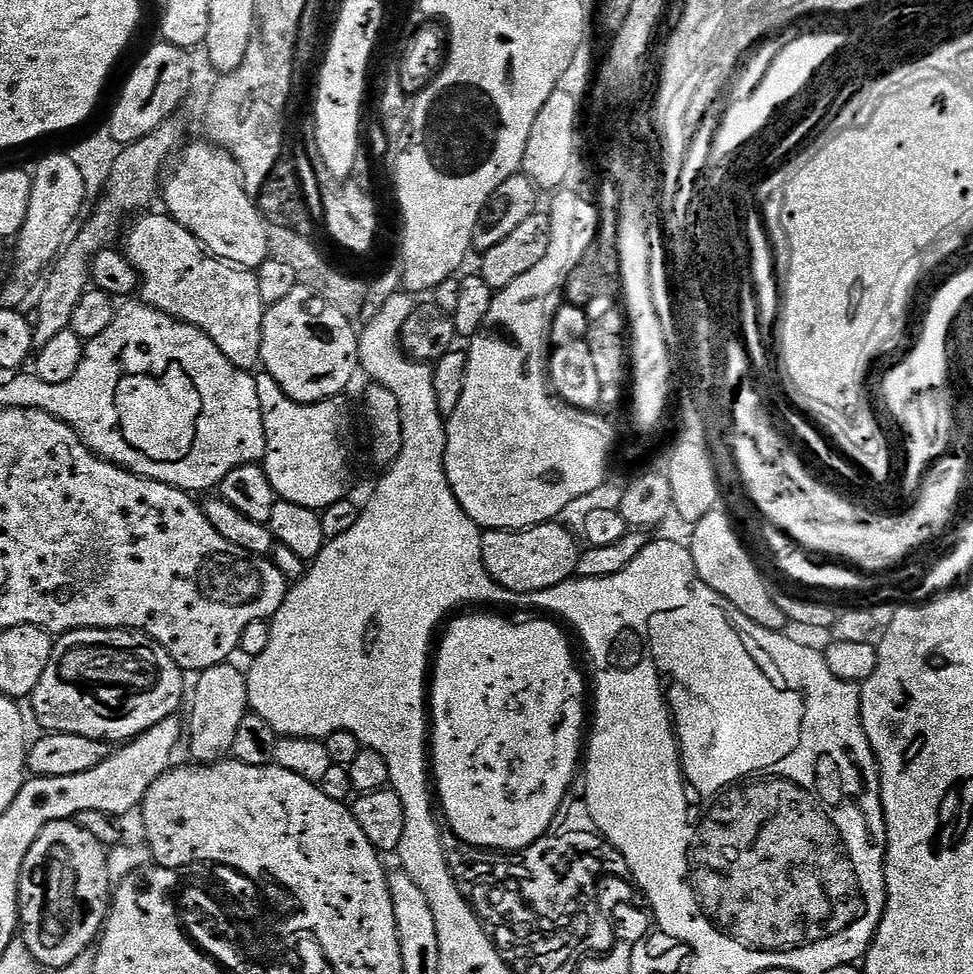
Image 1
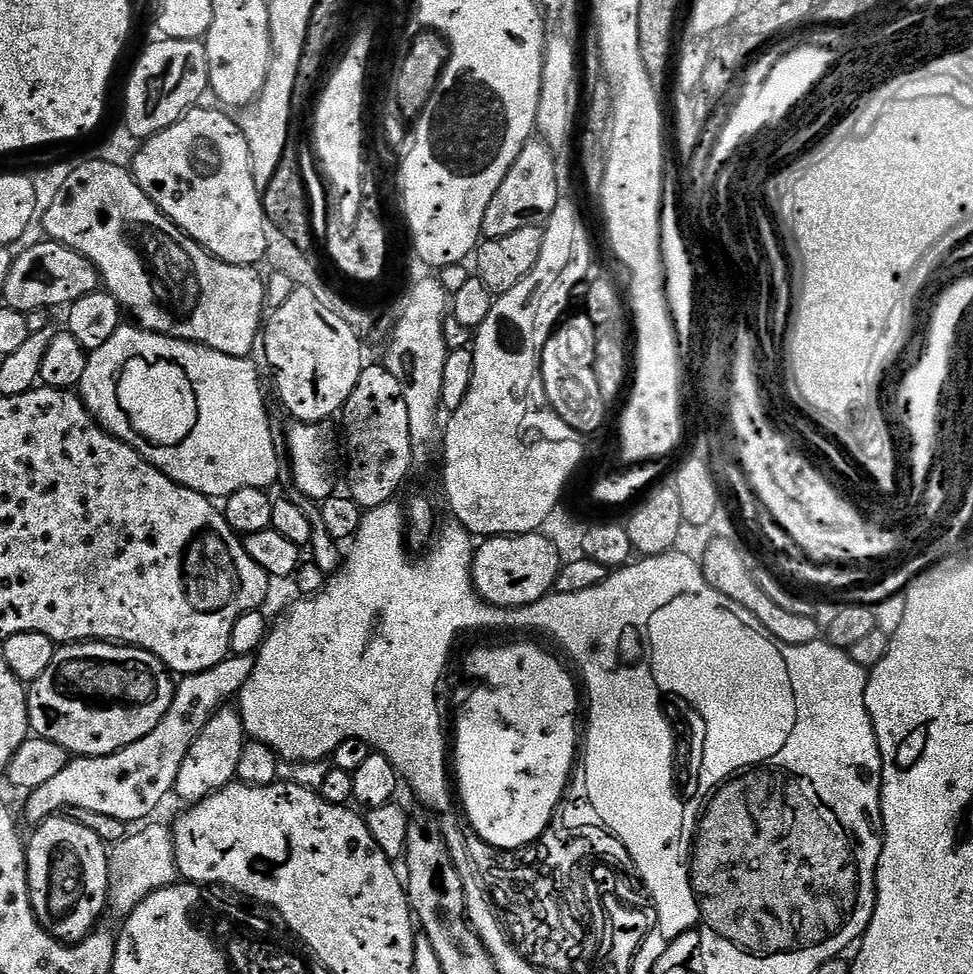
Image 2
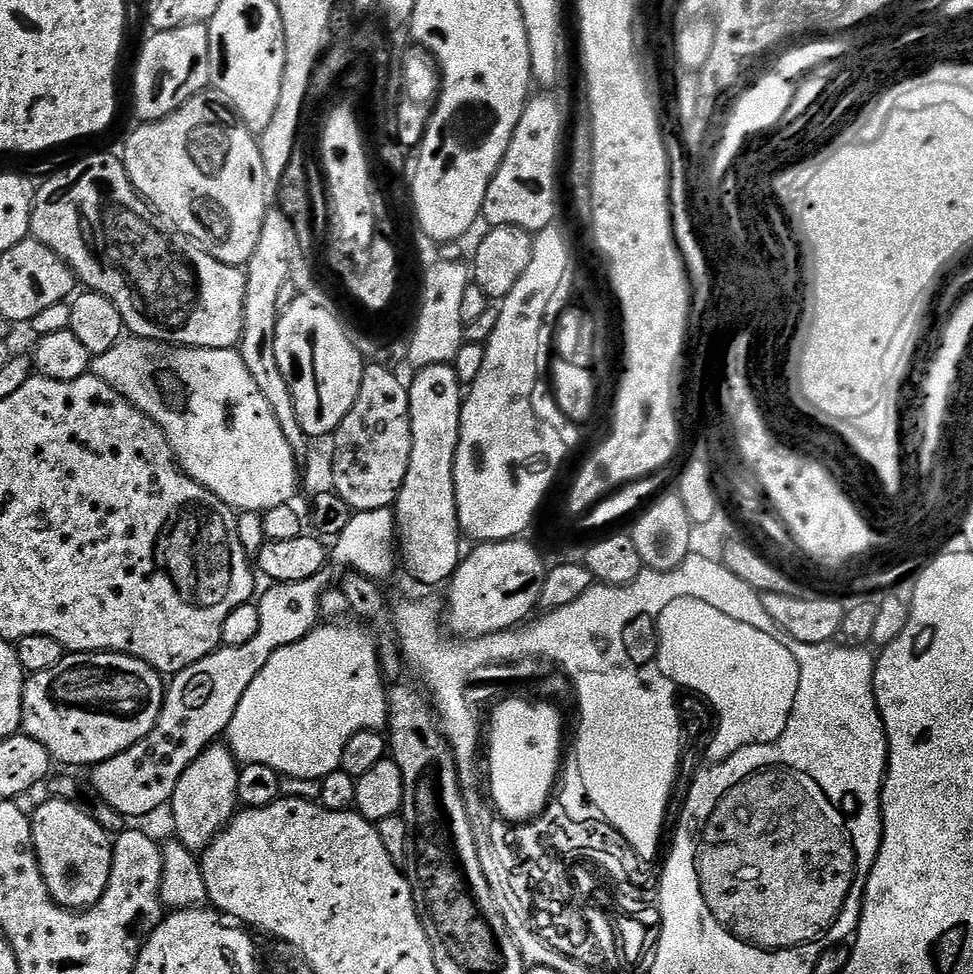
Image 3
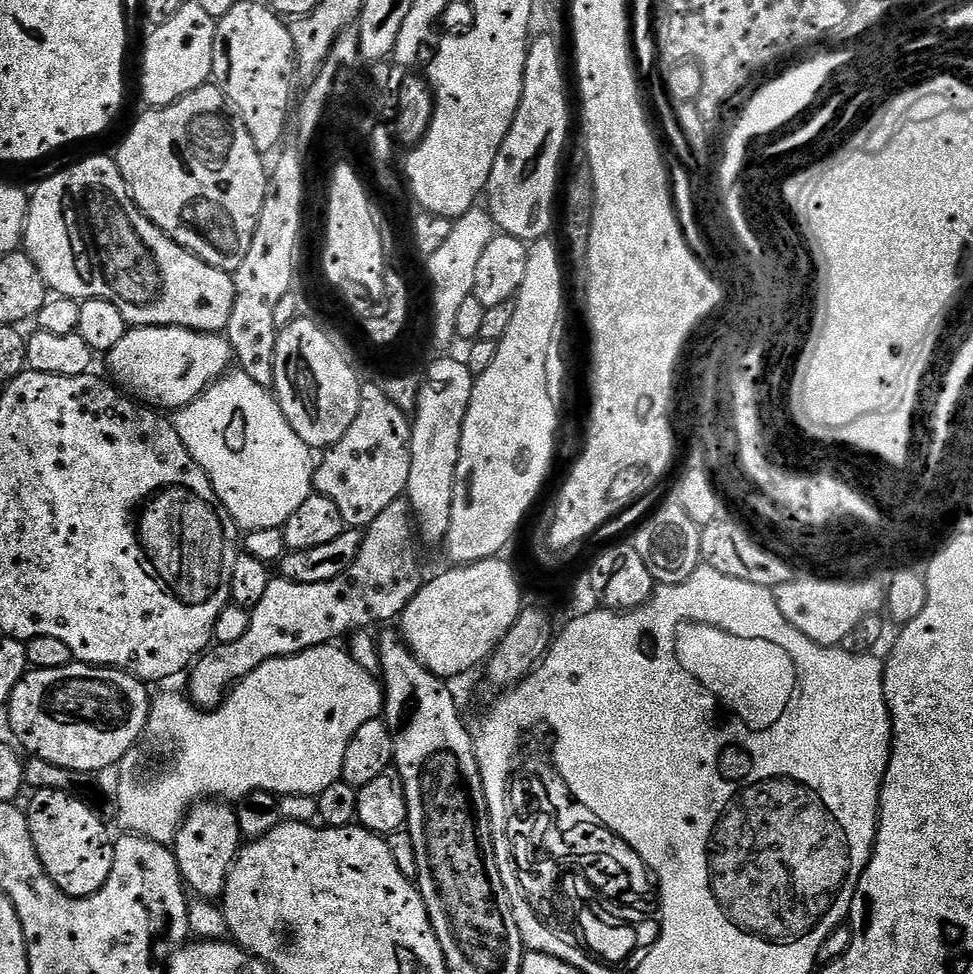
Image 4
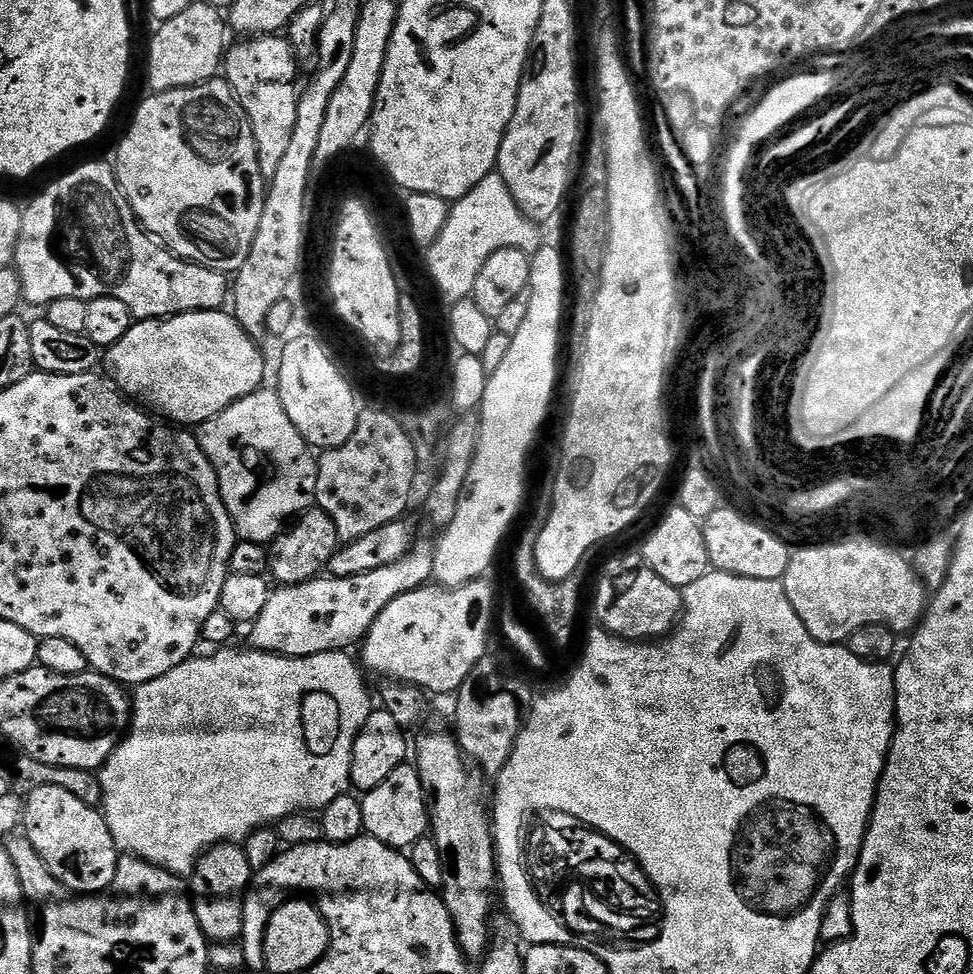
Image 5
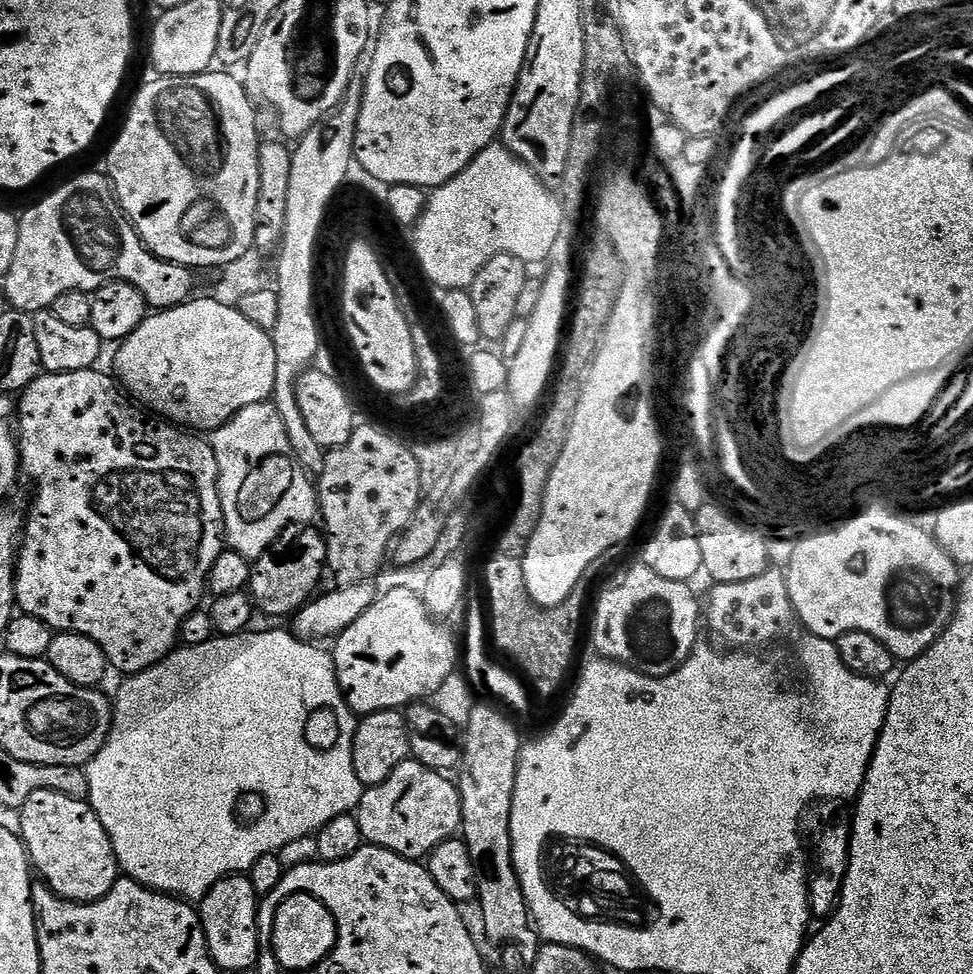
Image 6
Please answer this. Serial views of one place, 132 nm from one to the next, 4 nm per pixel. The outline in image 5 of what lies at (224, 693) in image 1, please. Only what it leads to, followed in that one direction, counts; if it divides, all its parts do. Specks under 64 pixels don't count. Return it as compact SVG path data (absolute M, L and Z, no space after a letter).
M236 842L216 844L200 856L190 877L190 892L198 926L215 944L230 944L242 937L244 897L254 883L254 870L246 862L243 847Z

